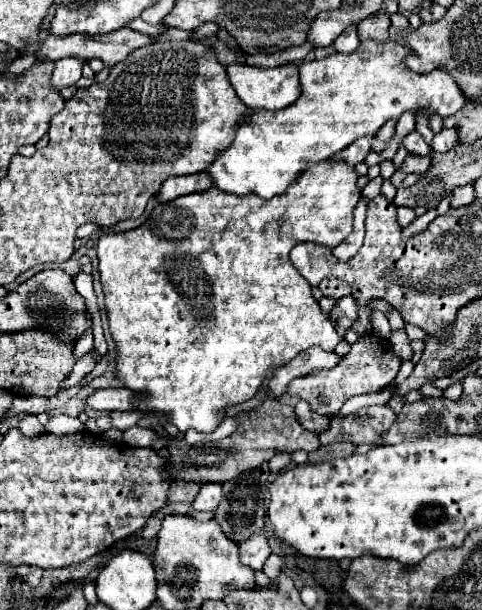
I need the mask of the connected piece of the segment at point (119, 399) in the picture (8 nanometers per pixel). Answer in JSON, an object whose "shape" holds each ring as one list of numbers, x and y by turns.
{"shape":[[126,388,96,390,84,400,84,404,88,404,94,410,104,410,104,412,130,410,130,392,126,392]]}

